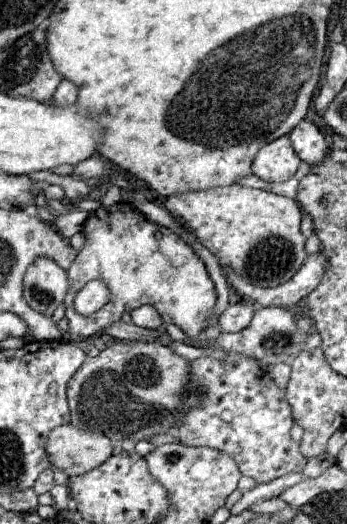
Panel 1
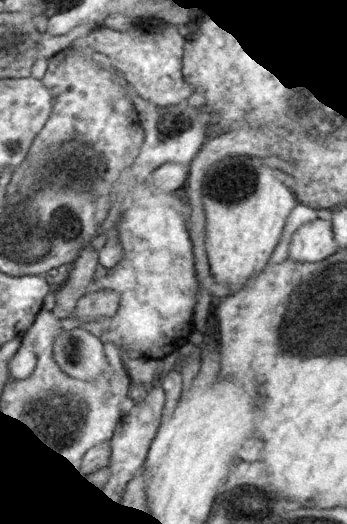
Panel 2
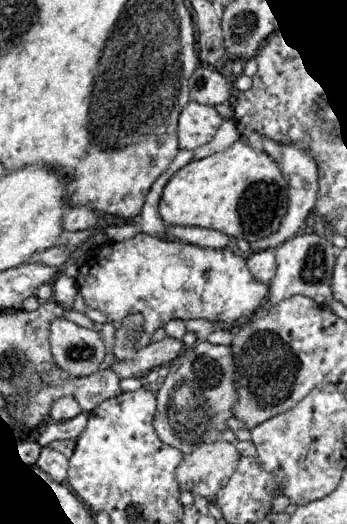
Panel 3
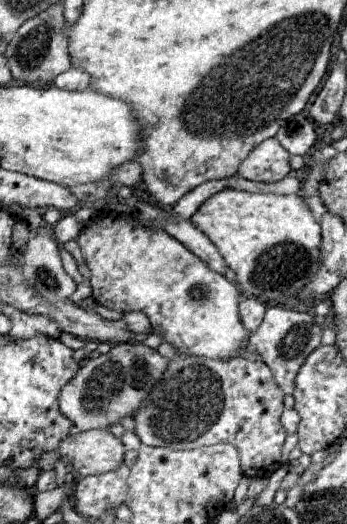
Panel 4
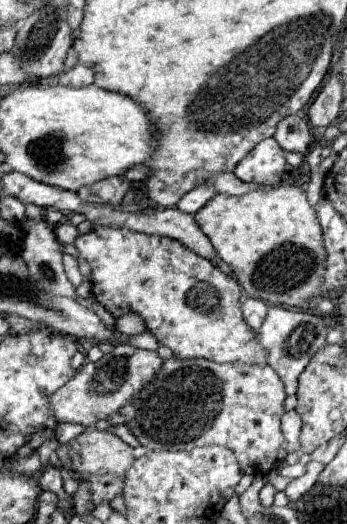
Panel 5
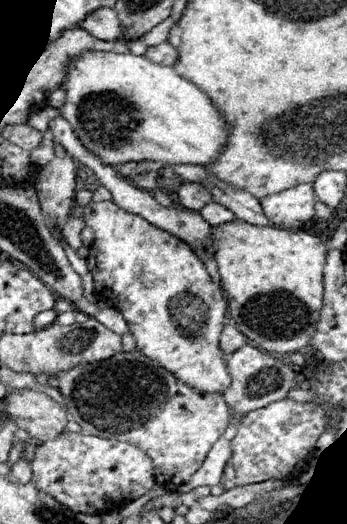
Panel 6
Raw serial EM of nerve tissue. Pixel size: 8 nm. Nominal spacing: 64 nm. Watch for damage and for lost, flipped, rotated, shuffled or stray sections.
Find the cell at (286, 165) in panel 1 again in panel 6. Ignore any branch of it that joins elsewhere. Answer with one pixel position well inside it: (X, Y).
(290, 209)

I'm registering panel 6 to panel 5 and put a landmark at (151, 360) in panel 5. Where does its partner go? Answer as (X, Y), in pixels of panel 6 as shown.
(115, 344)

